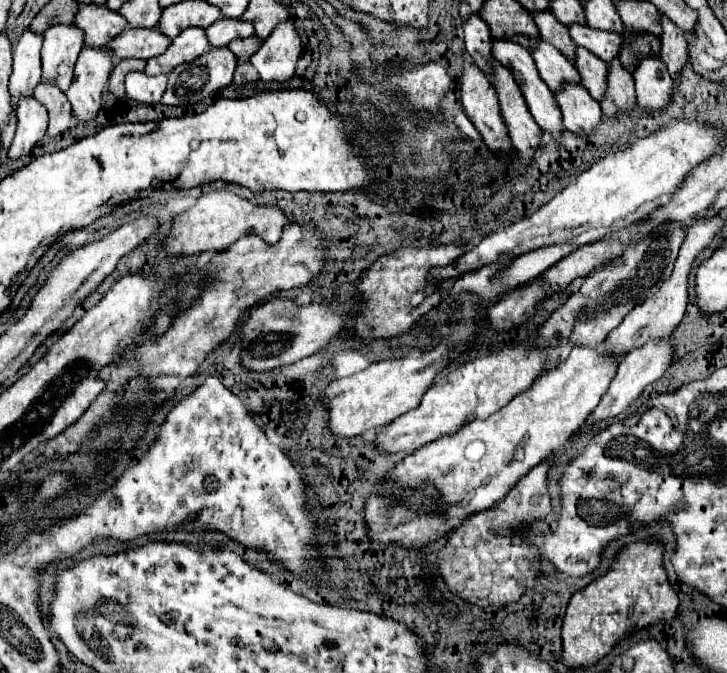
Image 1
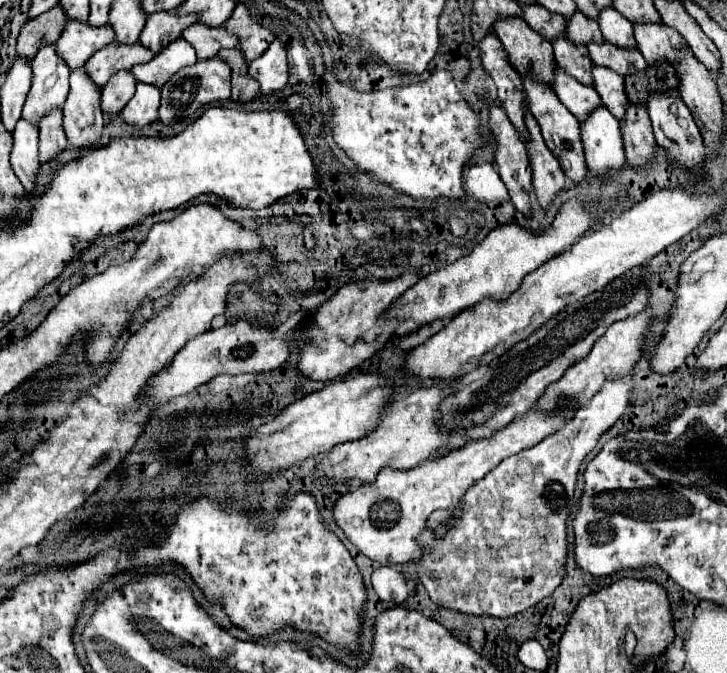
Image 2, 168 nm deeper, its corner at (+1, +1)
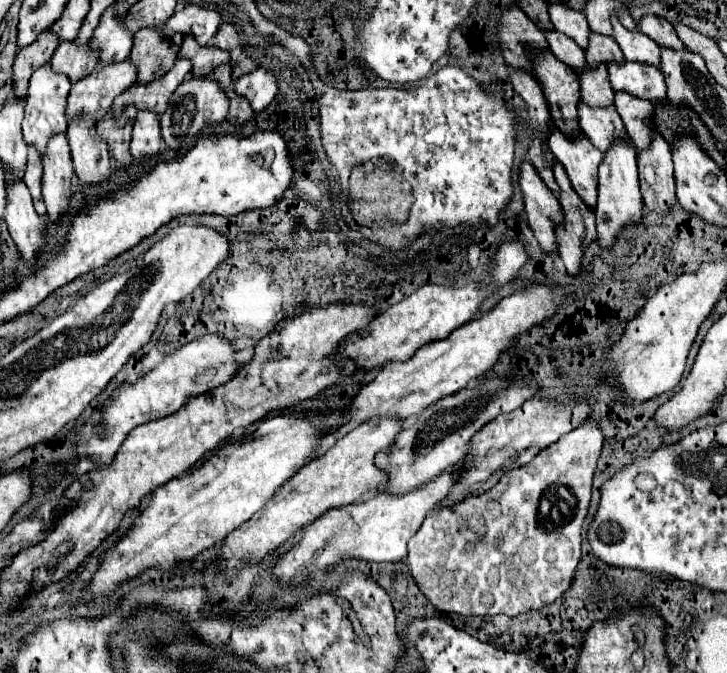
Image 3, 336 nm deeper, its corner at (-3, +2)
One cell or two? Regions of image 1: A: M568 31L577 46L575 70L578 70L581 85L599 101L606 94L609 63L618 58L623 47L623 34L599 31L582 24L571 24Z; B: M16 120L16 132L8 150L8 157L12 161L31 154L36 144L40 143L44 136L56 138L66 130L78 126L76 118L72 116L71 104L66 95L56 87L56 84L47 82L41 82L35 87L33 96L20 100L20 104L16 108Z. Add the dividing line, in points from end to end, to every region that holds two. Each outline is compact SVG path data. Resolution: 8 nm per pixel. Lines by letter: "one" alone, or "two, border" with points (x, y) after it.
A: two, border (577, 47), (581, 46), (589, 50), (608, 64)
B: two, border (33, 95), (46, 109), (48, 115), (45, 135)

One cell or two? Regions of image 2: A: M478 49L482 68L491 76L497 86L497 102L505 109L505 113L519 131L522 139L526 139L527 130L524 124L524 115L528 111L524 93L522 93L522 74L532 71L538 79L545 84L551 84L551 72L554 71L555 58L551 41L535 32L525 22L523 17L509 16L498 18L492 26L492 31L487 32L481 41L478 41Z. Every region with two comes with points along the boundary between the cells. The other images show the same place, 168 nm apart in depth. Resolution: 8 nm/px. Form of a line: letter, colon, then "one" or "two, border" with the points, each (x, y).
A: two, border (492, 30), (500, 42), (507, 60), (521, 72)

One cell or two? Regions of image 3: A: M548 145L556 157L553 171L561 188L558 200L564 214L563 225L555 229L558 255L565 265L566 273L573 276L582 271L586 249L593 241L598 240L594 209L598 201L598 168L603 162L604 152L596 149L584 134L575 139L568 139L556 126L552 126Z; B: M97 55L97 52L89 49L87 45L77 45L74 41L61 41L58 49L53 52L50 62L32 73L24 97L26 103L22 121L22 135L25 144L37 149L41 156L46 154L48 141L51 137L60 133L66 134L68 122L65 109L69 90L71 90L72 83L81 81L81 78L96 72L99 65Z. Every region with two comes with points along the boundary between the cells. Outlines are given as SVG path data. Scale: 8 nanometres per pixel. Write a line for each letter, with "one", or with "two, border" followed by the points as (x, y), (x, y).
A: two, border (556, 162), (564, 168), (570, 185), (578, 196), (593, 210)
B: two, border (50, 62), (49, 66), (55, 72), (65, 75), (71, 83)

